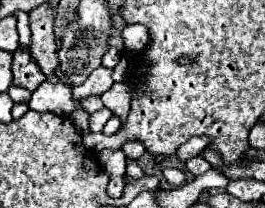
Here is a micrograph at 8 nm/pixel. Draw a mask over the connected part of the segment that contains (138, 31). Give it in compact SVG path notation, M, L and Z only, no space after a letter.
M131 24L123 30L123 40L127 50L131 52L143 52L149 44L149 28L143 24Z

